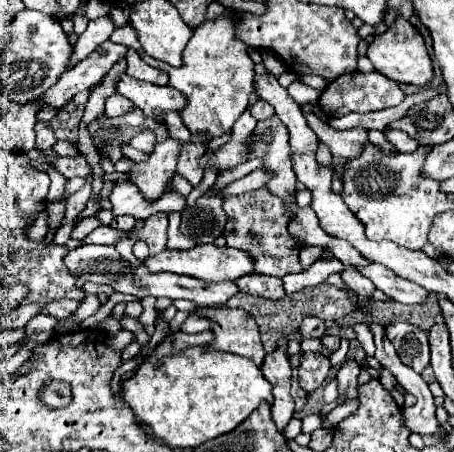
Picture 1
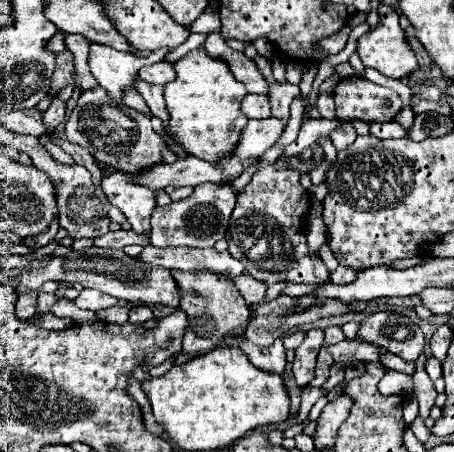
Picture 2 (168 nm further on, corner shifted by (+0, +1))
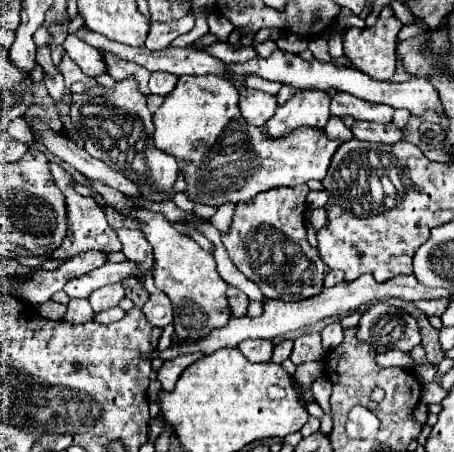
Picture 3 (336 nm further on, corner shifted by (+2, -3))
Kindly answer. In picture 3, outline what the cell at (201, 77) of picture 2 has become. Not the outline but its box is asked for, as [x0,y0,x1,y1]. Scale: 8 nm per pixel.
[154,76,342,206]

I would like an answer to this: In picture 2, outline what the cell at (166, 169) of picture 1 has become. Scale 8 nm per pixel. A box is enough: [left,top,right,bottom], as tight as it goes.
[102,168,158,232]

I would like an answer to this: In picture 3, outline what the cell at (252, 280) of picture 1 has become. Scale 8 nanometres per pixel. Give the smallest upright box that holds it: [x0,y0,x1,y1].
[226,286,248,316]

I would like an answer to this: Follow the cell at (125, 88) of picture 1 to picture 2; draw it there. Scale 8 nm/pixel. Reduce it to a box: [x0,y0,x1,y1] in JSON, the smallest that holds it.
[90,44,168,104]

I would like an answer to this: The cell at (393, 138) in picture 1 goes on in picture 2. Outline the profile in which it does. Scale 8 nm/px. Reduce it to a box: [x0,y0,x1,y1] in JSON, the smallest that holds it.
[370,120,406,140]

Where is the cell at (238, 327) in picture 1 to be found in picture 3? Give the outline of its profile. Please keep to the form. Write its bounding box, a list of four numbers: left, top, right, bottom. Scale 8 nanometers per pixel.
[120,206,230,340]

